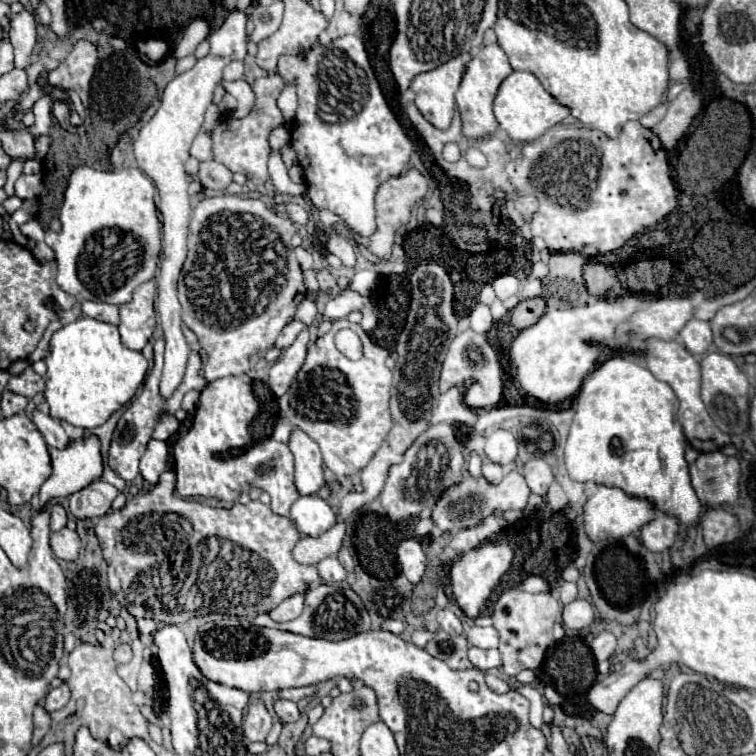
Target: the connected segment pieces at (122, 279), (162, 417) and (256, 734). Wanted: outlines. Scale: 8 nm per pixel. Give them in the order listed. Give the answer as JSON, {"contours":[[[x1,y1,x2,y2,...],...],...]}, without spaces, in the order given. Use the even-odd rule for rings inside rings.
{"contours":[[[81,166,73,170,59,214,63,228,61,232,45,232,45,244,53,248,59,266,57,284,61,286,61,290,73,294,77,300,95,300,117,306,131,302,135,286,155,276,161,252,161,222,153,198,155,184,139,168,101,172,89,166]],[[159,414,155,430,153,430,153,440,169,440,179,428,179,422,175,416,169,414]],[[255,700,249,706,249,714,245,716,245,724,243,724,243,734,249,742,265,742,267,732,271,730,271,716,265,710,261,700]]]}

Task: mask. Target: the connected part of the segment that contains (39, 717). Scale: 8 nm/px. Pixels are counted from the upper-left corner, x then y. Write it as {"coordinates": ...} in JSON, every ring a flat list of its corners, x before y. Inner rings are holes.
{"coordinates":[[41,706,35,708,35,714,33,714,33,724,35,724,35,730,33,730,33,740,31,744,37,746,41,742,41,738,47,734,49,726,51,726,51,718,49,718,49,712]]}

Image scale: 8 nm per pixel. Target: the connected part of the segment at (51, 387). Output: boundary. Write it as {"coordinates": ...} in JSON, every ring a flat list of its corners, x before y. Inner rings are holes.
{"coordinates":[[87,316,65,324,53,334,45,364,45,400,51,416,85,430,105,424,113,412,125,406,143,384,147,372,145,356,121,344,117,326]]}

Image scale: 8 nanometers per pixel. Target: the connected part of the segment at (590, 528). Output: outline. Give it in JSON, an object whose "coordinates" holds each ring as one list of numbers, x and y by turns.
{"coordinates":[[599,486,599,490,585,502,583,510,583,524,585,524,585,534,591,542,603,540,603,538,623,538,627,534,637,532,643,524,647,524,655,516,655,508,641,498,631,498,619,488,609,488,609,486]]}

